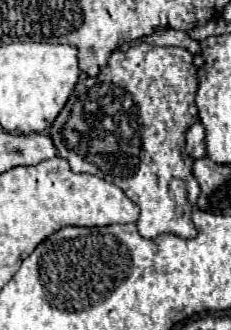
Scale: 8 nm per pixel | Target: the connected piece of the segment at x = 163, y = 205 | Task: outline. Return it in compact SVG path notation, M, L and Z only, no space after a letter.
M142 42L124 52L114 50L108 66L96 78L80 80L52 124L50 136L58 148L58 154L68 160L72 172L92 174L112 182L140 206L136 226L144 238L156 238L158 234L194 238L198 234L190 214L200 196L200 184L192 176L194 160L186 156L184 150L184 132L198 120L198 108L194 104L196 90L198 72L188 50L174 46L150 46Z

